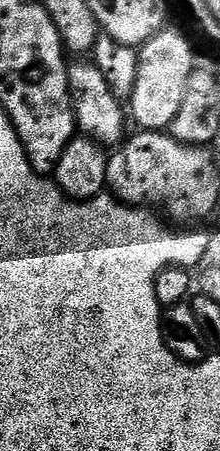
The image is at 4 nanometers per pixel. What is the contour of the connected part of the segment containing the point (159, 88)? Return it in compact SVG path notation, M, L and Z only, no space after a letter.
M171 30L159 31L139 51L137 85L129 100L129 115L134 126L144 131L167 131L170 128L173 117L177 117L181 110L189 77L197 66L190 41L181 32Z

